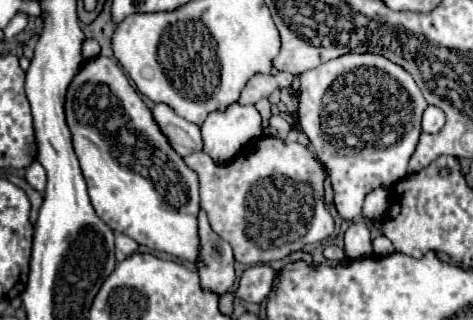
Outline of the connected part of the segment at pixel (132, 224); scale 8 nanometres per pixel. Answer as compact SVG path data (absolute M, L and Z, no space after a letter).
M95 57L87 61L67 89L65 101L67 125L73 135L73 149L81 163L87 181L91 203L97 215L113 229L129 235L141 245L177 255L179 259L197 261L197 213L199 213L199 181L197 175L173 153L165 135L157 129L149 107L143 103L137 89L131 87L123 69L111 57Z

